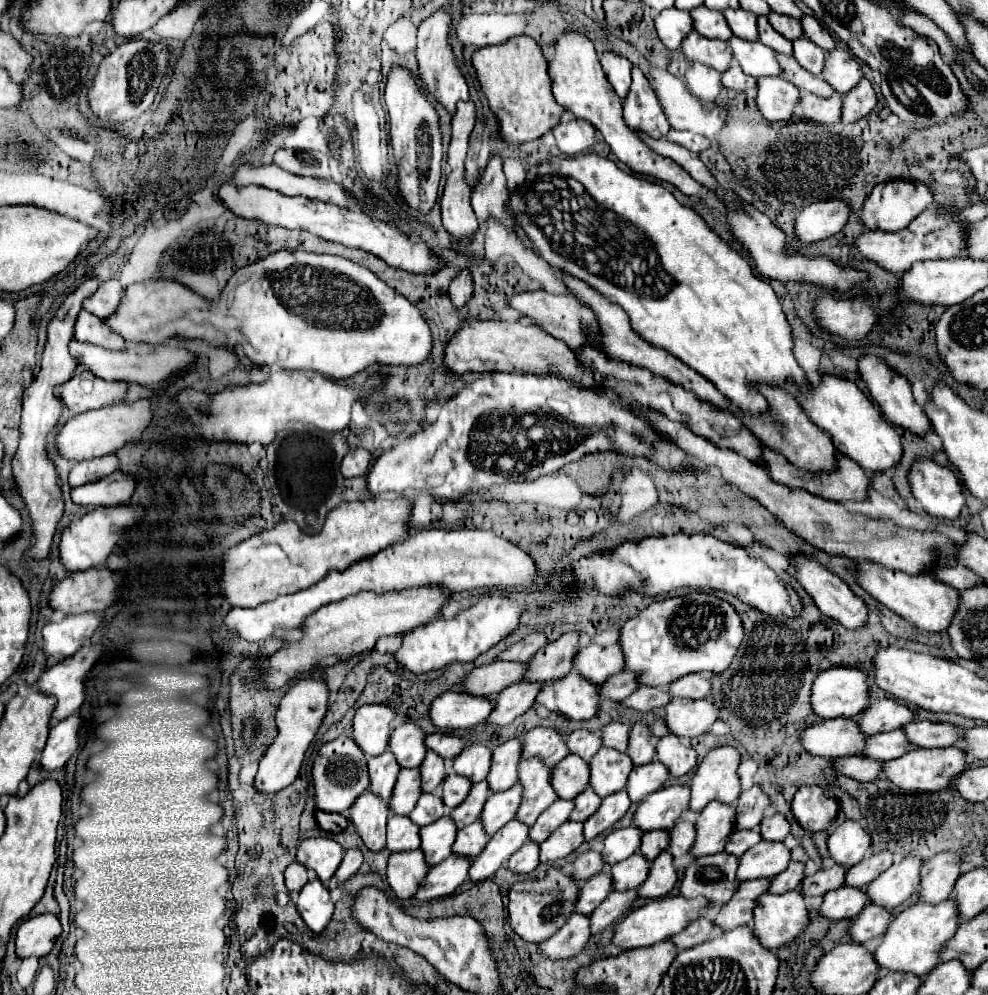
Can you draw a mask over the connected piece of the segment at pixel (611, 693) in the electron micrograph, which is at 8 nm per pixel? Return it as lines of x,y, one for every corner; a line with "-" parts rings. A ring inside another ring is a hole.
619,672
599,688
605,698
625,700
627,696
631,696
631,692
635,692
635,688
639,688
639,682
635,680
635,672

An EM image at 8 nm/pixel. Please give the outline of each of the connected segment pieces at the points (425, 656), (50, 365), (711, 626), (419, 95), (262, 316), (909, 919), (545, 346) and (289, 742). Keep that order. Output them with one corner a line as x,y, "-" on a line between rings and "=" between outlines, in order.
483,598
475,606
459,612
451,620
433,620
423,628
415,628
403,636
401,646
393,652
395,662
413,674
425,674
449,666
451,662
471,662
501,638
519,626
525,604
509,598
=
95,278
83,282
73,294
67,296
63,306
55,312
55,318
47,326
47,344
43,350
41,370
23,394
21,442
19,442
19,450
13,458
13,474
15,474
17,486
21,490
21,496
31,512
33,526
35,526
35,544
29,548
27,558
39,560
39,558
45,558
49,554
57,524
61,522
63,512
65,512
59,474
57,474
53,460
47,456
47,438
55,430
59,416
61,416
61,410
63,410
63,402
59,402
59,396
55,396
55,388
57,388
57,384
65,384
67,380
71,380
73,372
77,370
77,364
71,356
71,352
67,350
67,342
75,340
75,336
71,336
71,332
75,328
75,316
79,316
79,312
83,310
83,300
87,300
87,296
93,296
97,286
99,286
99,282
=
707,592
651,602
637,616
629,618
621,630
625,666
639,672
639,682
667,688
675,680
693,672
723,672
735,658
745,638
743,620
731,604
=
393,64
385,86
385,104
391,122
391,146
399,168
399,190
411,208
431,210
437,198
437,186
441,180
441,128
439,114
423,94
417,76
399,64
=
281,250
281,252
275,252
275,254
269,254
267,258
259,260
259,262
253,262
241,270
237,270
229,282
225,284
219,300
209,300
201,294
197,294
195,290
191,290
189,286
177,282
177,280
147,280
147,282
137,282
137,284
131,284
125,288
125,296
123,296
123,302
121,306
117,308
117,312
107,318
107,324
119,332
127,342
145,342
145,344
161,344
165,340
171,340
173,336
177,338
191,338
191,340
205,340
207,344
211,346
217,346
217,348
237,348
241,346
243,348
243,354
257,366
271,366
271,364
277,364
279,368
283,370
313,370
321,376
327,376
335,380
347,380
351,378
353,374
359,374
363,372
367,366
373,366
373,364
381,364
381,366
419,366
423,362
429,360
431,356
431,350
433,350
433,336
431,336
431,328
429,324
425,322
421,310
411,304
405,296
397,294
393,288
389,288
385,282
381,282
371,270
363,268
361,264
353,262
353,260
347,260
343,256
333,256
333,254
313,254
313,252
291,252
291,250
=
955,898
943,900
939,904
917,902
895,916
883,942
875,950
875,960
881,968
887,968
887,970
913,972
917,976
927,976
931,968
941,964
939,950
943,948
943,944
947,944
947,940
951,940
957,928
959,928
959,908
955,904
=
467,320
463,328
453,336
445,346
445,366
457,374
465,372
531,372
531,374
551,374
563,380
575,380
577,384
583,378
593,380
591,368
579,364
573,350
561,340
555,340
551,334
543,332
537,326
521,326
519,322
503,320
=
307,678
299,680
295,686
289,688
289,692
283,696
279,710
277,710
277,728
279,736
265,752
263,760
259,762
259,772
255,776
253,788
261,794
275,794
289,786
301,768
303,756
311,744
311,740
317,734
317,728
321,726
321,720
327,710
327,686
319,678

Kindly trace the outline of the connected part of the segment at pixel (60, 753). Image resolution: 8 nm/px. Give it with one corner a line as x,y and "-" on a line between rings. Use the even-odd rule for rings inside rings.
73,714
67,720
61,720
61,722
51,726
49,740
47,740
47,746
45,746
43,758
41,758
43,768
55,770
55,768
63,766
71,758
71,754
79,746
81,724
83,724
81,716

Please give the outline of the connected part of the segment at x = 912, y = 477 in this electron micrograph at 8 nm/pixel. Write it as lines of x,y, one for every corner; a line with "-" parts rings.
917,458
909,468
907,480
927,514
955,520
965,508
961,482
955,472
931,458

